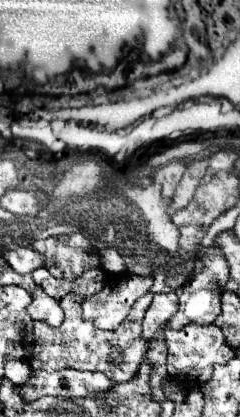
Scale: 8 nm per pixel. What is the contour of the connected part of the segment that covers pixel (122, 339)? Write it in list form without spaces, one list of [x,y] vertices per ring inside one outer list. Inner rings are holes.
[[[147,292],[141,296],[129,316],[119,324],[115,330],[97,330],[93,328],[93,322],[85,322],[81,316],[81,296],[69,294],[59,300],[65,318],[59,328],[53,328],[45,322],[35,322],[33,326],[33,360],[39,358],[39,368],[45,372],[55,372],[63,368],[75,368],[75,370],[89,370],[89,372],[103,372],[109,380],[127,382],[137,374],[139,364],[143,362],[143,356],[147,352],[147,340],[141,334],[141,322],[145,316],[145,310],[149,308],[153,294]]]

